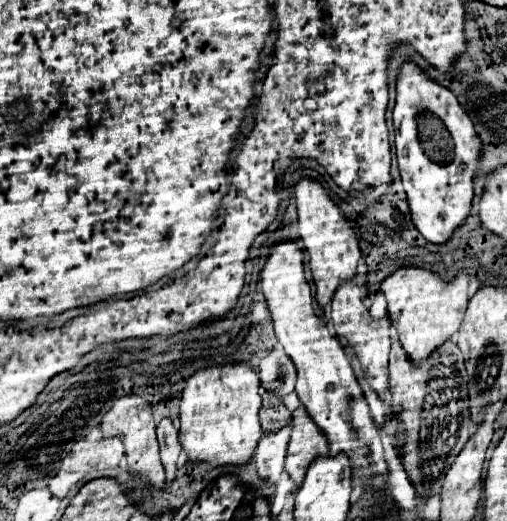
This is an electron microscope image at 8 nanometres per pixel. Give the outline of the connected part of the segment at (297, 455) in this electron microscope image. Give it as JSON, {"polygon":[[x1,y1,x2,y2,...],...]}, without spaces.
{"polygon":[[298,407,294,411,292,437,290,437,288,455,286,455,286,473,296,483,296,487,302,485,310,463,316,457,326,457,326,455,328,455,326,437,316,427,316,423,306,415,306,411]]}

